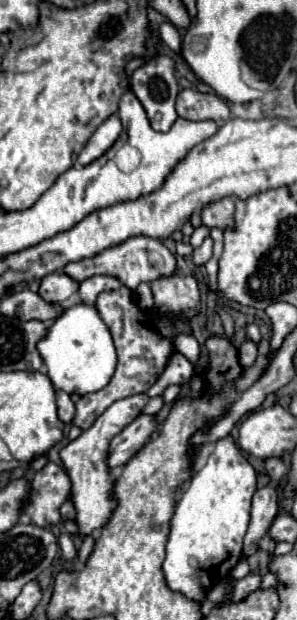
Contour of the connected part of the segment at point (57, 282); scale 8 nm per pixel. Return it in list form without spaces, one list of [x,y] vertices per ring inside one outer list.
[[[52,273],[42,279],[38,295],[44,297],[44,301],[48,301],[48,303],[62,305],[76,291],[78,291],[78,285],[74,279],[70,279],[64,273]]]

